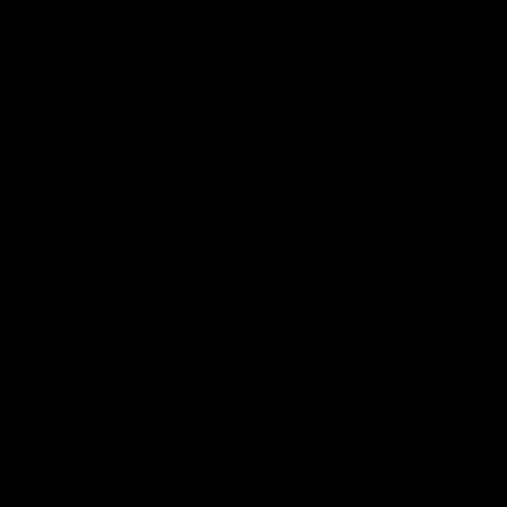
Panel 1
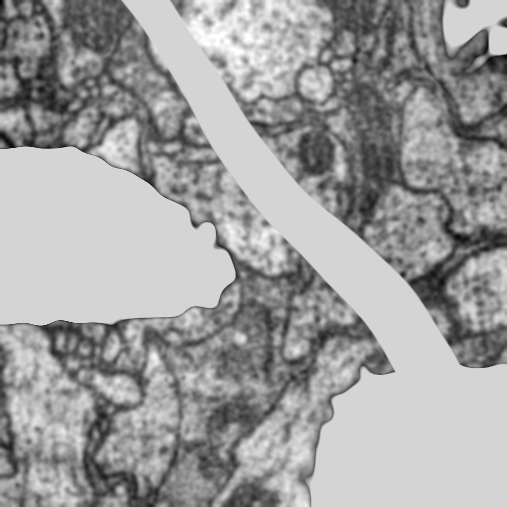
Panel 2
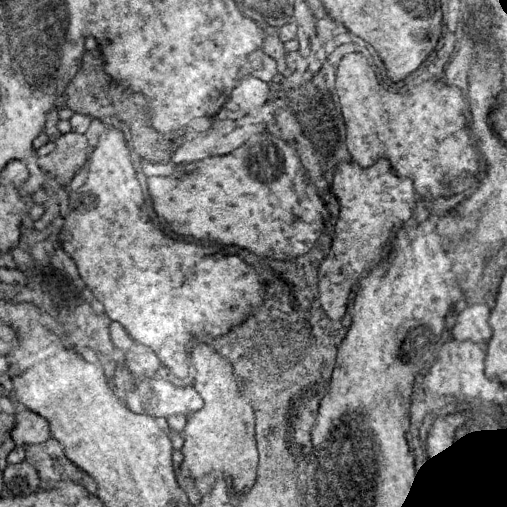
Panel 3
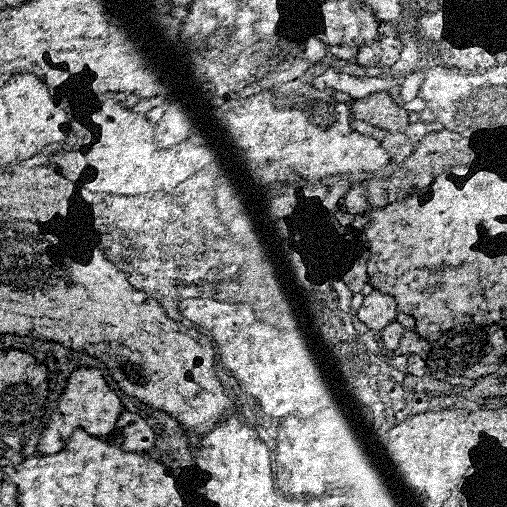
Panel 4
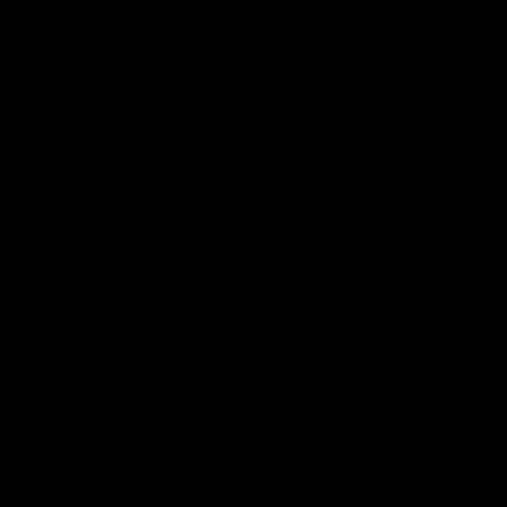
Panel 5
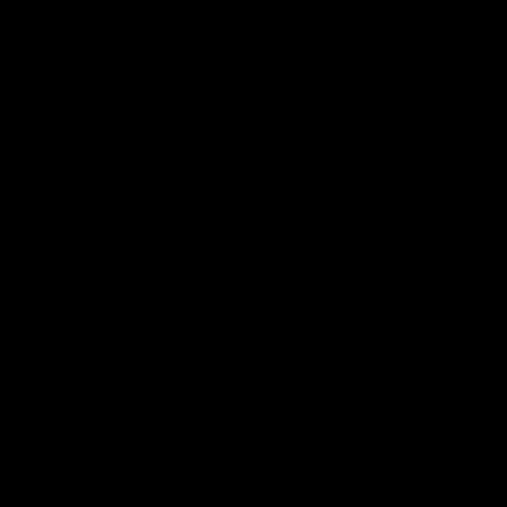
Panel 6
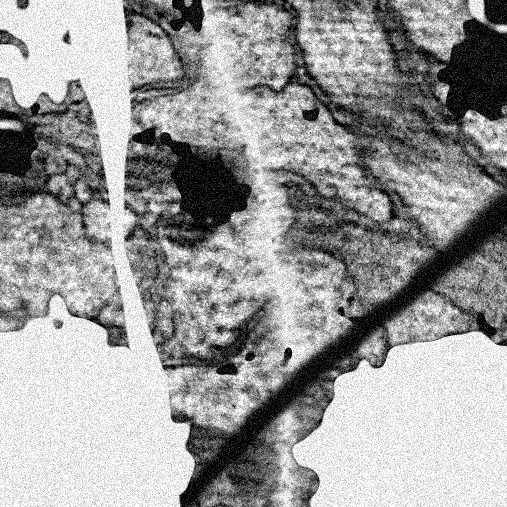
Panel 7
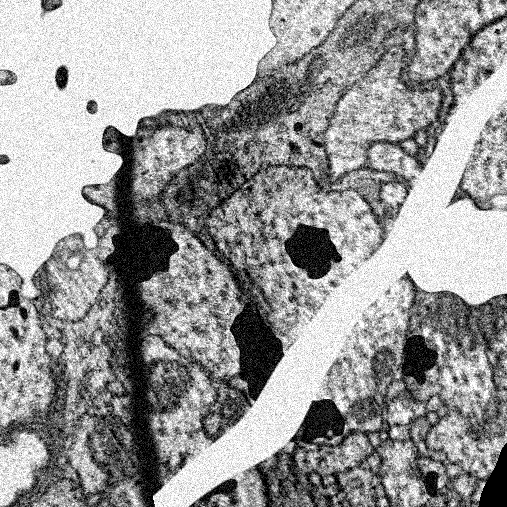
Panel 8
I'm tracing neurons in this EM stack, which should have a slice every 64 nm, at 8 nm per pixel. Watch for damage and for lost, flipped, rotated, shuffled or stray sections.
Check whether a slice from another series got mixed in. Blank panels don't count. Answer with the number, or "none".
none

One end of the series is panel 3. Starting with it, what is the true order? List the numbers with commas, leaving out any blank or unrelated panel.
3, 4, 2, 7, 8

